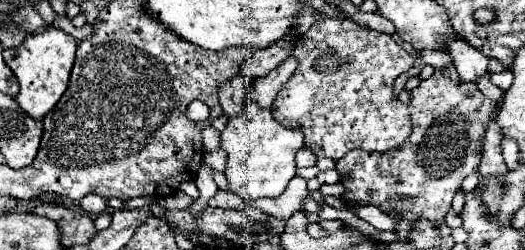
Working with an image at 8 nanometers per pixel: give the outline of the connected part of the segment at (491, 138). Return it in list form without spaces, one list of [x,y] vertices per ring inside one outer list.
[[[493,119],[487,125],[483,159],[481,159],[479,171],[481,173],[503,173],[503,169],[507,169],[507,165],[501,157],[501,137],[499,137],[499,129],[495,129],[495,119]]]

